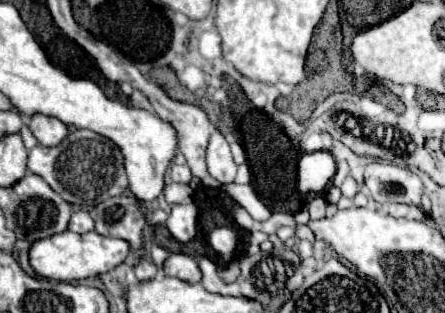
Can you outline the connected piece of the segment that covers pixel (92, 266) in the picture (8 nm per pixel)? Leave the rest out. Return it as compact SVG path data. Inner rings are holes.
M63 231L59 235L35 241L29 251L29 261L41 277L55 279L55 281L77 281L77 279L97 277L101 273L115 269L127 259L129 251L131 251L131 245L125 239L103 237L97 231L89 231L85 235Z

